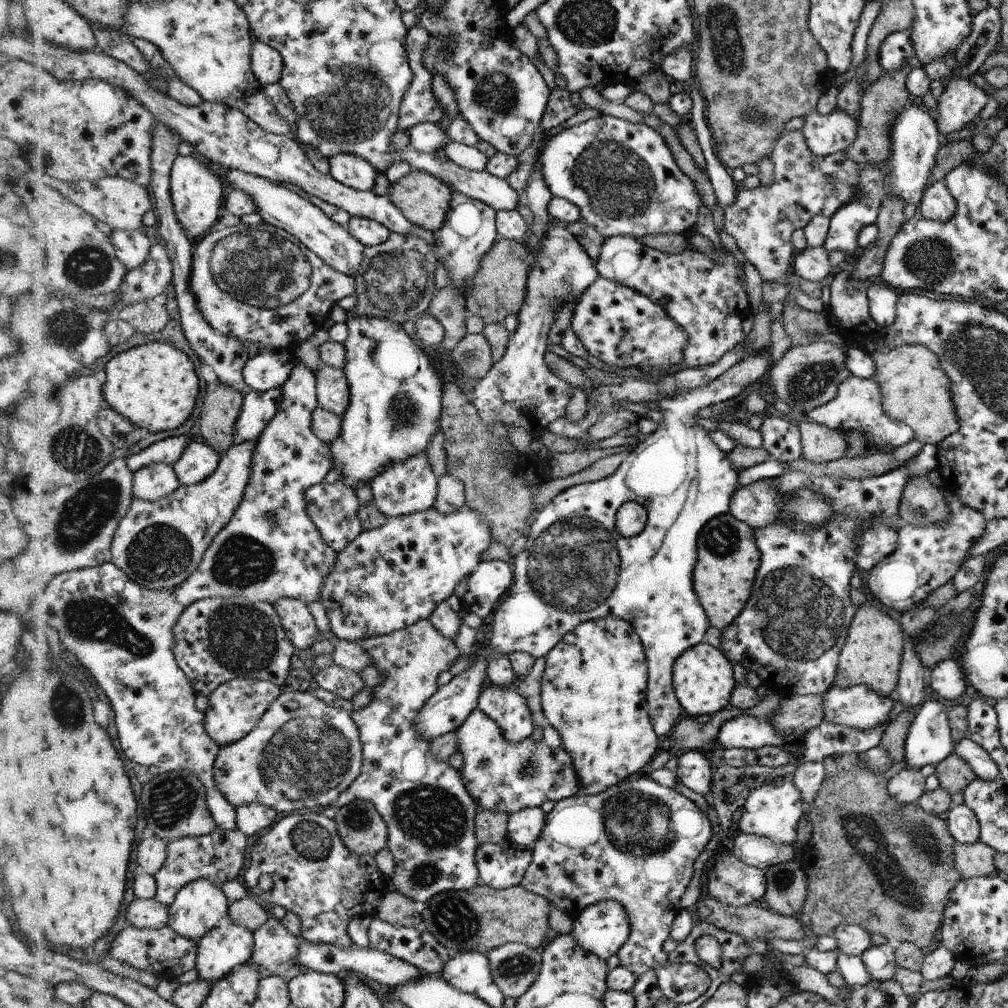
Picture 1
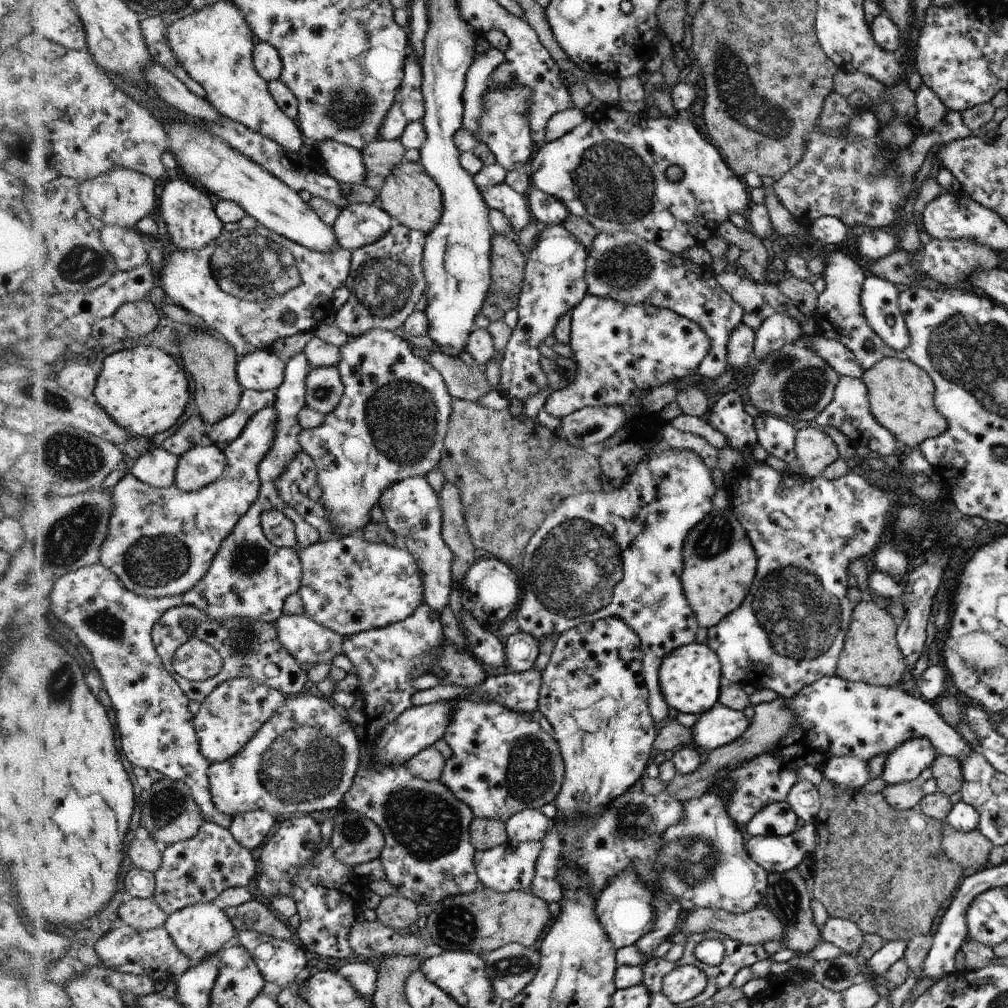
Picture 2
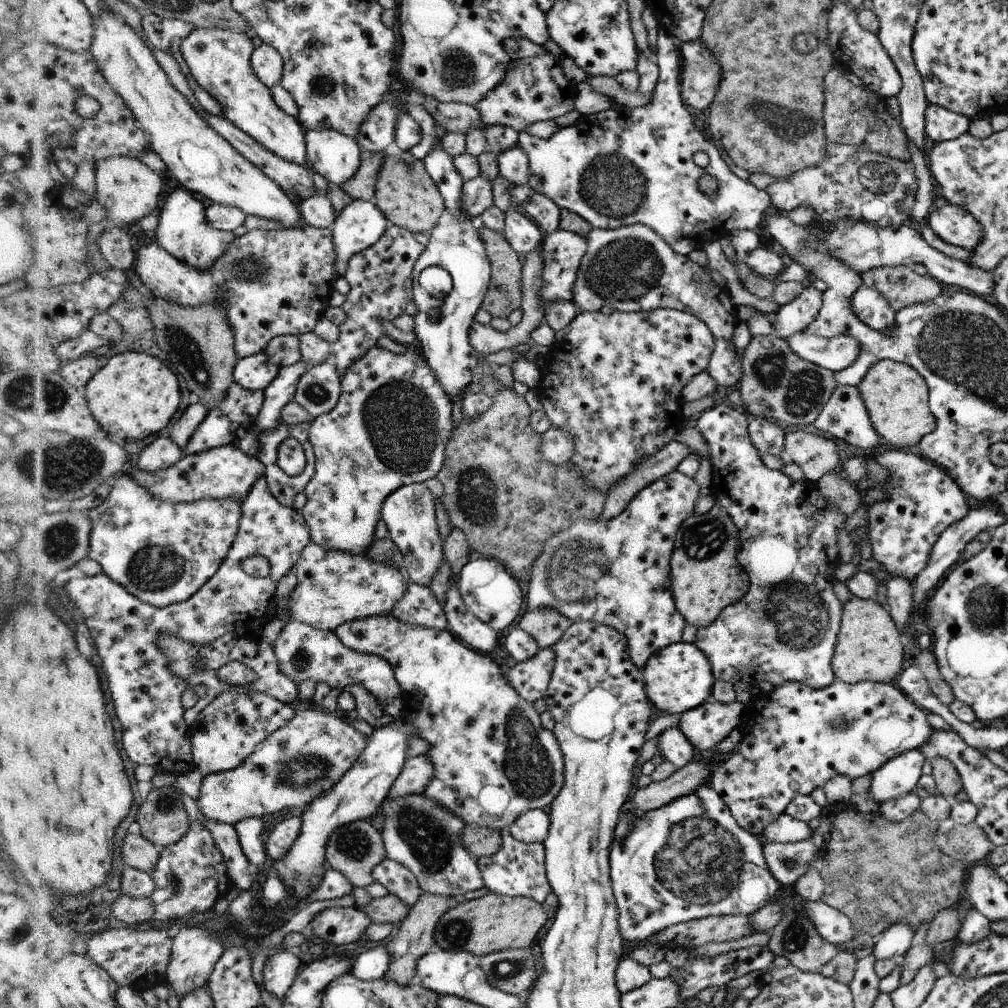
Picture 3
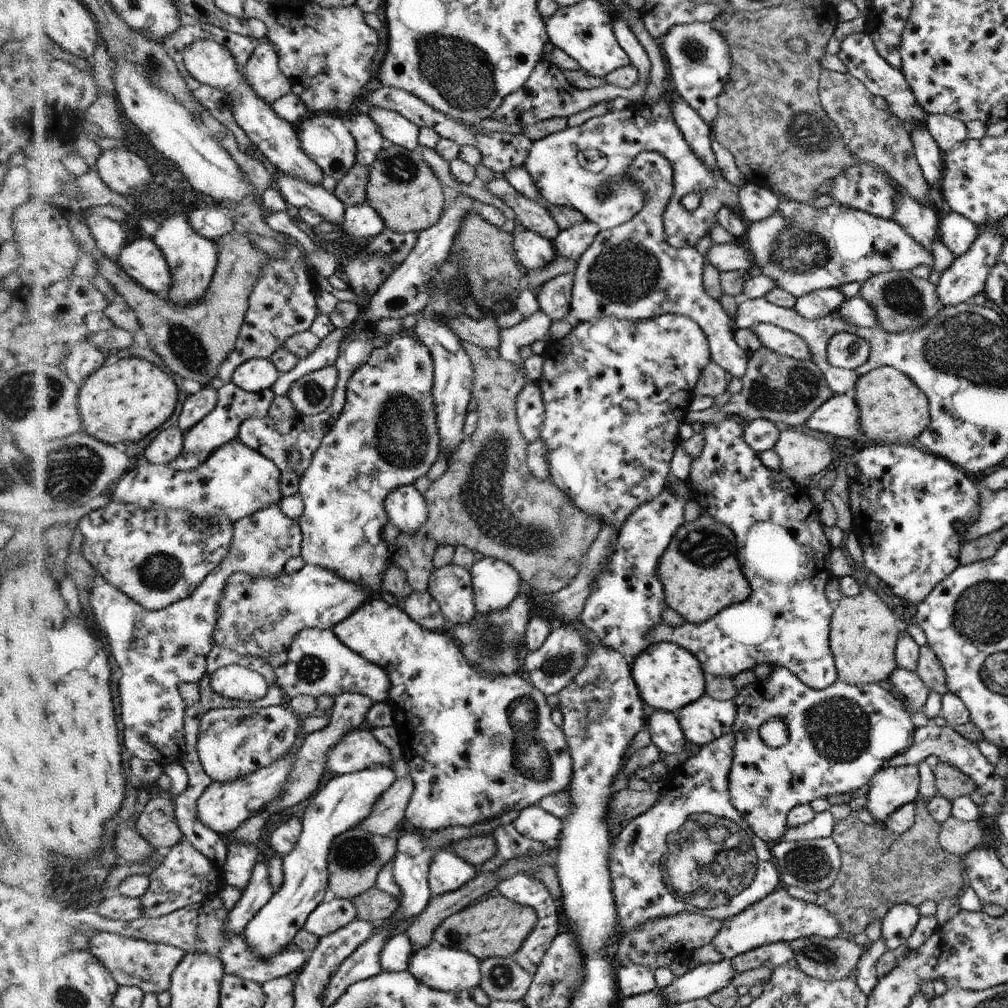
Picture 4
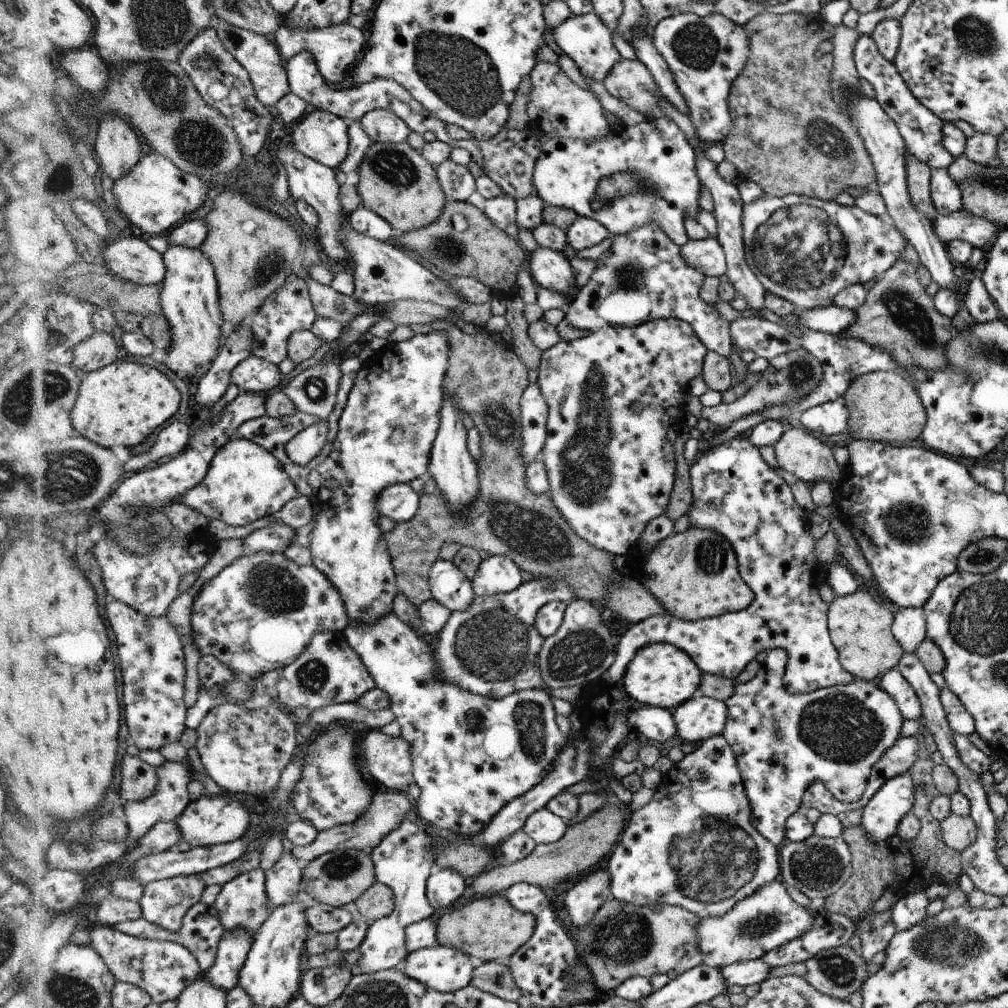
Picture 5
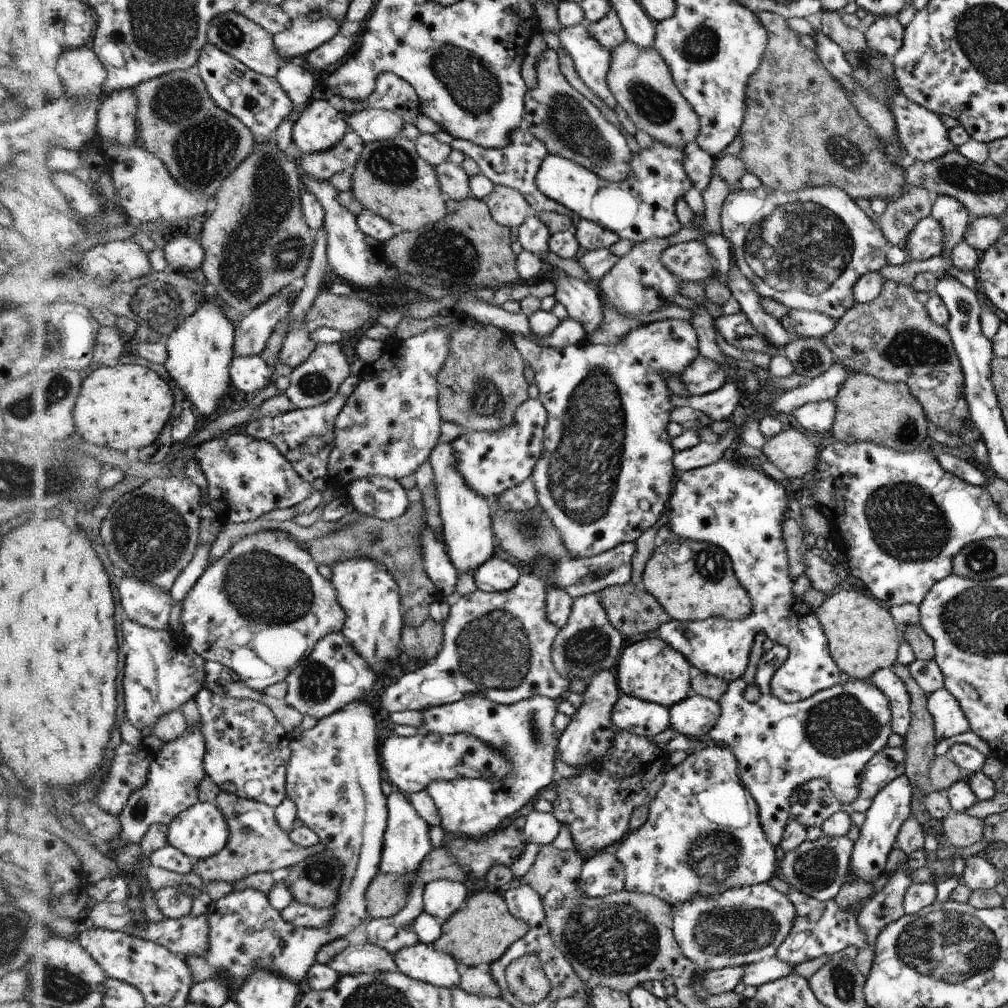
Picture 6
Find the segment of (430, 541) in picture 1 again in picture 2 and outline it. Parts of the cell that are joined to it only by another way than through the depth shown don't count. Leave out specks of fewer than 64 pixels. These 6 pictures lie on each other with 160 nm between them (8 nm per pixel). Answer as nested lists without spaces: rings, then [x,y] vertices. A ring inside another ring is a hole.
[[[363,534],[319,541],[304,548],[302,588],[298,595],[305,616],[345,638],[402,622],[424,600],[424,572],[418,556],[401,544],[369,542]]]

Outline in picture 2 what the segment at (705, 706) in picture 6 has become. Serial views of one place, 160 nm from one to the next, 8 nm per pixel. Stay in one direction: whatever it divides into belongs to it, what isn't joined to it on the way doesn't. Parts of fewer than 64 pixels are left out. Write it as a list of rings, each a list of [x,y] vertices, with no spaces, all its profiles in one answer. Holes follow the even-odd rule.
[[[718,703],[710,711],[701,714],[698,722],[690,728],[694,736],[692,746],[700,752],[714,751],[742,738],[750,724],[751,721],[744,712],[734,711]]]

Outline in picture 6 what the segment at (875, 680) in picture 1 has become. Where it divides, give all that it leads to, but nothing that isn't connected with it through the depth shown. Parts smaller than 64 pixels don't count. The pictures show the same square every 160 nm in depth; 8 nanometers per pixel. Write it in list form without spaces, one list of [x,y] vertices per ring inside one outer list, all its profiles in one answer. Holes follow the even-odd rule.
[[[843,586],[828,594],[822,605],[814,609],[829,637],[831,655],[845,678],[870,680],[881,668],[892,668],[897,662],[900,637],[890,612],[878,600]]]

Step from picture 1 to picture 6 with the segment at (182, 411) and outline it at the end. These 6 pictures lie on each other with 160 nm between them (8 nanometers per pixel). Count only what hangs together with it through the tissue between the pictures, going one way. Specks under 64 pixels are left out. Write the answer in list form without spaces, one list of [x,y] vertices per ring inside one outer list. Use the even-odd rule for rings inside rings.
[[[110,364],[104,366],[96,366],[91,372],[87,374],[85,383],[83,384],[81,390],[81,396],[77,402],[77,408],[75,412],[75,420],[77,422],[77,433],[81,434],[84,437],[84,440],[94,443],[95,445],[100,446],[110,446],[111,449],[121,450],[125,453],[130,448],[137,448],[139,451],[143,448],[148,448],[151,444],[154,444],[162,433],[165,431],[165,428],[170,422],[170,416],[174,412],[174,404],[176,404],[176,396],[172,392],[172,386],[158,374],[154,372],[152,368],[146,366],[141,366],[140,364]]]

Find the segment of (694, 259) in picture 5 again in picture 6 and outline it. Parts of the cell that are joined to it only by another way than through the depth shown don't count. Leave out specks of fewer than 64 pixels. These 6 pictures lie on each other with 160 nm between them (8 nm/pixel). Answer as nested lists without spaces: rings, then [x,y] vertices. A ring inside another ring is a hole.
[[[691,240],[668,246],[660,260],[680,282],[690,282],[690,280],[693,280],[695,283],[703,284],[708,277],[714,275],[715,263],[713,262],[713,258],[709,255],[705,245],[702,242],[698,242],[698,240]]]

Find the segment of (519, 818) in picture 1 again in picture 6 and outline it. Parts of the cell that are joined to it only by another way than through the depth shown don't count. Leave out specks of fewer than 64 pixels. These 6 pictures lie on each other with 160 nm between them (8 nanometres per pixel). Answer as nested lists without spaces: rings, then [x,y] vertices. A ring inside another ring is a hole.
[[[532,811],[521,819],[523,824],[521,833],[526,842],[536,842],[539,845],[549,845],[556,840],[560,832],[561,822],[552,814]]]

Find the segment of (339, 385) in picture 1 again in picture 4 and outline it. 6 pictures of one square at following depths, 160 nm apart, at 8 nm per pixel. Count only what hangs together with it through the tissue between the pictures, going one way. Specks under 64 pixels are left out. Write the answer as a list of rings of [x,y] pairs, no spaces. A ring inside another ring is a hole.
[[[326,366],[298,378],[287,398],[290,398],[297,414],[316,415],[332,406],[333,393],[339,382],[340,374],[335,366]]]

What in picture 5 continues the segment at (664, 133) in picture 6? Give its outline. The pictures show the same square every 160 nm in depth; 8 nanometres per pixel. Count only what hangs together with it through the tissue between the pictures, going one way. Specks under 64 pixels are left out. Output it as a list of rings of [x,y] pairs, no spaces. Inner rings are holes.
[[[622,59],[606,76],[603,86],[629,108],[642,115],[648,114],[646,119],[660,113],[658,102],[663,96],[653,74],[641,61]]]

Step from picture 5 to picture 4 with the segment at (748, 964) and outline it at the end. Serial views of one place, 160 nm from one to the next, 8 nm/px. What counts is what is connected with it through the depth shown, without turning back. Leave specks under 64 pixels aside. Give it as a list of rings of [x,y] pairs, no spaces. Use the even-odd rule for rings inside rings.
[[[724,958],[718,963],[689,969],[683,976],[676,977],[670,986],[657,989],[668,1005],[676,1005],[713,995],[729,986],[736,974],[730,959]]]

